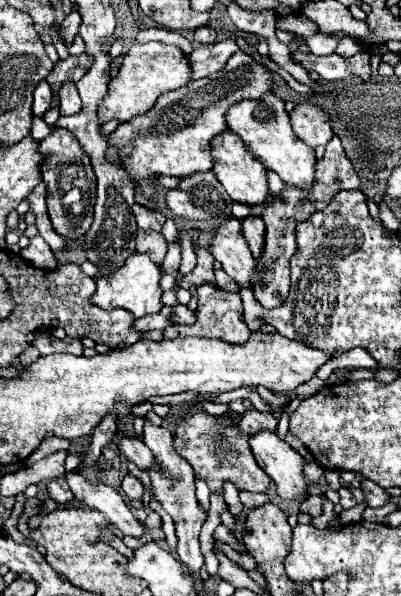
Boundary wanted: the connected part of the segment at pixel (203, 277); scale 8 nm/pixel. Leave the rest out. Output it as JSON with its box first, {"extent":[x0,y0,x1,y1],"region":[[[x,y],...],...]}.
{"extent":[174,242,214,291],"region":[[[194,242],[194,252],[198,256],[198,266],[184,276],[184,280],[180,280],[178,284],[174,286],[174,290],[178,291],[179,288],[189,289],[192,284],[194,286],[200,286],[200,284],[214,284],[214,268],[212,268],[212,262],[214,262],[214,256],[208,252],[208,248],[200,246],[198,242]]]}

